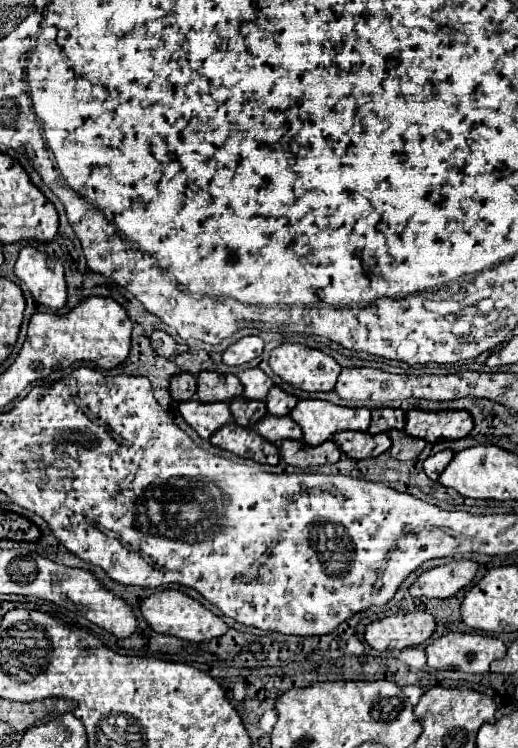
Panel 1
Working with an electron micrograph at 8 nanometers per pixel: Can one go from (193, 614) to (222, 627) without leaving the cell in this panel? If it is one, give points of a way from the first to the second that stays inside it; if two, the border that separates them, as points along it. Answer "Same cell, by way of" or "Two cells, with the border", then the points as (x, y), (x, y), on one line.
Same cell, by way of (207, 616)

